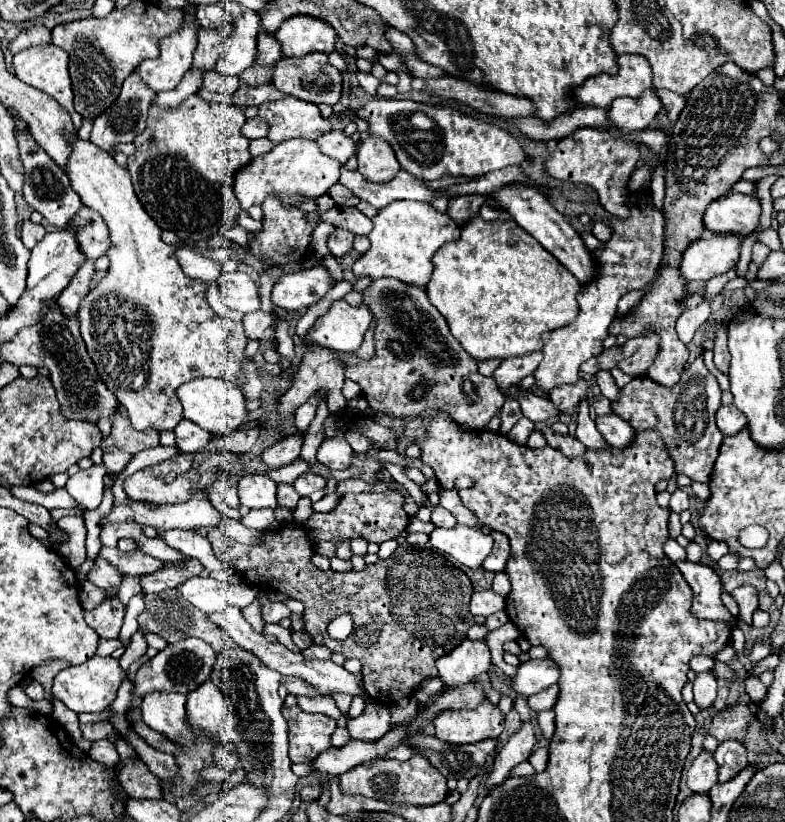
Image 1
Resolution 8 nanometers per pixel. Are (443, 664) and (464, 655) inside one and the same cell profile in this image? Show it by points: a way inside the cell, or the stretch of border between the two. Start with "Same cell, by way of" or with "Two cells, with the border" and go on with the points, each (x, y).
Same cell, by way of (453, 664)

